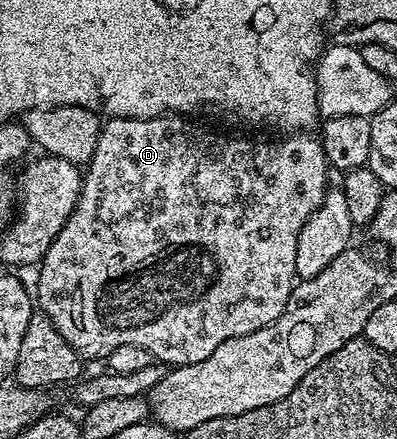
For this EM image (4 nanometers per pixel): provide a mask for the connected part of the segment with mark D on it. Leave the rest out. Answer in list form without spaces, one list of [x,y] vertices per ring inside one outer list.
[[[164,115],[161,117],[150,117],[149,119],[112,117],[104,120],[102,122],[102,129],[96,139],[96,151],[94,155],[92,155],[91,160],[85,165],[83,186],[81,187],[81,195],[77,199],[77,207],[73,211],[73,215],[69,215],[65,227],[61,227],[57,239],[53,239],[49,251],[45,251],[42,262],[38,266],[38,308],[51,320],[53,327],[57,327],[57,331],[61,331],[61,335],[65,338],[65,343],[69,343],[69,347],[73,347],[73,351],[77,351],[77,355],[86,359],[88,362],[95,361],[98,357],[99,360],[106,359],[109,355],[109,351],[114,351],[114,349],[122,347],[125,343],[137,343],[137,347],[145,347],[145,351],[149,351],[156,362],[162,363],[167,367],[188,365],[189,363],[201,363],[201,359],[209,359],[209,355],[213,355],[213,351],[217,351],[217,347],[221,347],[221,343],[225,343],[225,339],[249,335],[253,331],[257,331],[261,327],[273,323],[288,309],[287,304],[291,298],[291,292],[293,292],[297,284],[295,275],[295,268],[297,267],[297,235],[301,235],[301,227],[305,227],[305,223],[311,218],[313,211],[317,211],[317,207],[321,207],[321,199],[327,194],[329,188],[329,182],[327,182],[329,166],[327,164],[327,156],[323,153],[322,140],[320,140],[318,136],[307,137],[311,135],[300,131],[284,136],[282,139],[275,139],[279,141],[250,141],[247,137],[226,137],[223,133],[214,133],[213,130],[206,129],[205,126],[198,125],[195,121],[198,120],[192,119],[187,115]]]

